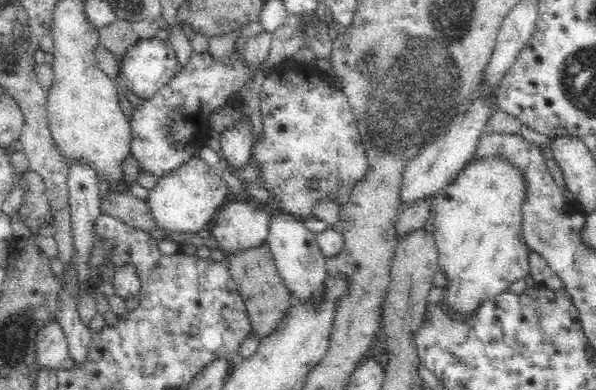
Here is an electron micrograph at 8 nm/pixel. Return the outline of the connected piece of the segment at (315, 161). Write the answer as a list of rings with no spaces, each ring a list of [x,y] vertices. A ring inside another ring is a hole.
[[[288,60],[275,65],[264,77],[265,79],[263,80],[260,91],[260,110],[263,119],[262,136],[258,138],[256,145],[253,146],[251,157],[256,157],[256,159],[260,161],[260,165],[262,165],[262,173],[264,173],[264,179],[266,179],[264,188],[270,192],[270,196],[272,196],[272,200],[275,202],[270,208],[275,211],[282,210],[283,212],[297,215],[299,218],[301,216],[311,215],[312,205],[325,196],[332,197],[332,199],[338,201],[338,204],[342,204],[347,199],[347,194],[350,193],[351,186],[355,185],[360,178],[362,178],[367,167],[364,145],[362,144],[358,133],[355,117],[348,97],[346,97],[342,89],[334,90],[330,88],[330,86],[324,83],[318,76],[306,78],[304,74],[298,72],[298,66],[296,66],[294,62],[289,62]]]

